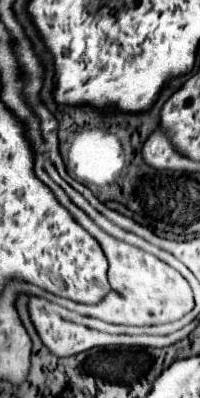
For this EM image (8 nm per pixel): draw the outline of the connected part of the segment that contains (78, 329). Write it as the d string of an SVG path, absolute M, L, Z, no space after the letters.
M31 301L31 305L29 305L29 313L31 313L31 319L33 319L37 331L39 331L41 341L43 341L43 343L47 341L47 347L49 347L51 353L55 353L57 357L76 355L87 351L87 349L91 349L91 347L107 347L107 345L113 345L113 343L107 343L107 335L105 335L105 333L91 331L91 329L83 327L83 325L65 321L65 319L61 319L59 315L47 311L47 305L35 305L35 303Z

